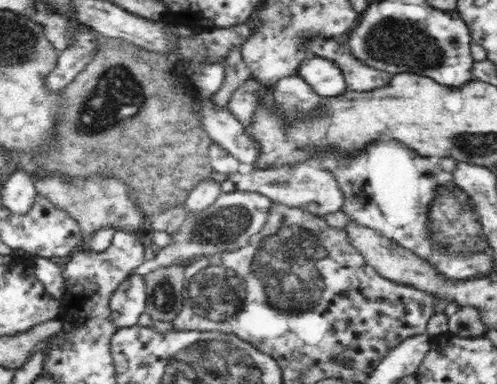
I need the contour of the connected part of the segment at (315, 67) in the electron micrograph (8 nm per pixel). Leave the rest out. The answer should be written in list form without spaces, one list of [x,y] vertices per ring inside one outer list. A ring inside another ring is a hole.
[[[305,56],[303,61],[298,63],[296,75],[325,99],[337,97],[345,92],[339,68],[325,58]]]

